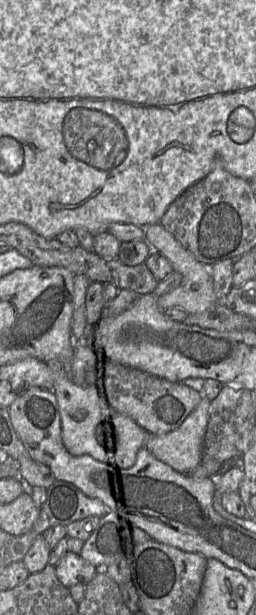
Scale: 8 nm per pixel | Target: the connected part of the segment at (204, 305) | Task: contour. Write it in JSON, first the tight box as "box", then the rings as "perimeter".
{"box":[142,223,218,315],"perimeter":[[[160,223],[142,227],[145,227],[145,241],[152,250],[166,257],[174,272],[182,275],[182,282],[178,287],[158,296],[157,305],[159,309],[165,312],[170,308],[182,307],[189,315],[192,315],[204,312],[217,303],[218,299],[214,292],[210,268],[198,262],[194,255],[185,249]]]}

